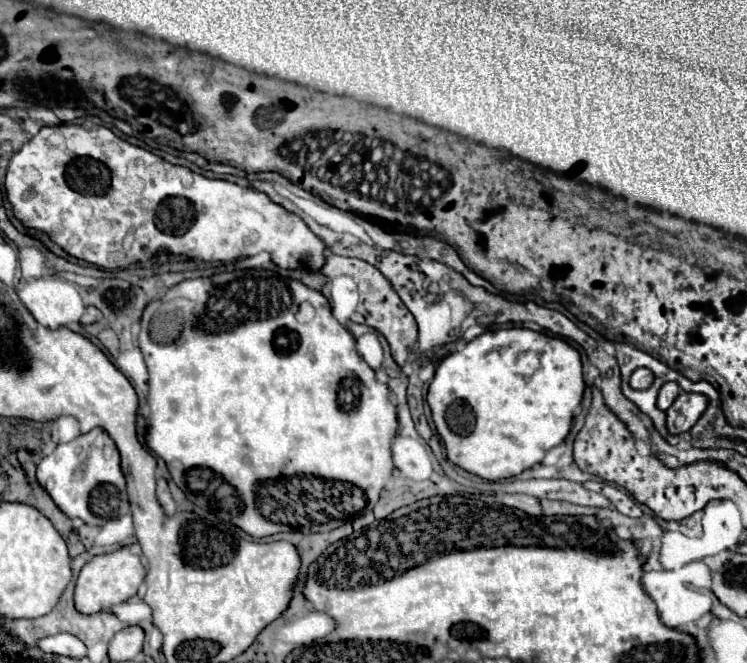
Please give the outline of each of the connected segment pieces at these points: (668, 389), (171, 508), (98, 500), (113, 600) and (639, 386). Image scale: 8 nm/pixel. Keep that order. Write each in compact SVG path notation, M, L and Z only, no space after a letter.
M666 382L658 394L658 408L668 410L670 404L676 400L678 392L680 392L680 386L676 382Z
M160 478L160 480L158 480L156 494L158 494L158 502L160 502L160 506L164 508L166 516L174 516L174 514L176 514L176 502L172 500L170 490L168 490L168 484L166 484L166 480L164 480L164 478Z
M100 428L80 434L68 444L58 444L54 452L38 464L36 476L40 486L46 488L50 498L66 516L80 518L90 526L104 526L108 520L130 512L126 482L120 470L120 454L114 448L112 438Z
M128 546L108 552L108 554L100 554L94 556L80 572L78 580L76 580L76 592L74 592L74 602L76 602L76 610L80 610L82 614L94 614L100 610L108 610L114 604L120 604L132 596L136 596L140 584L144 582L146 576L146 568L140 560L140 556L132 554Z
M638 368L638 370L632 374L632 378L630 378L630 386L632 386L634 390L646 390L652 382L654 382L654 374L652 374L652 370L648 370L648 368Z

